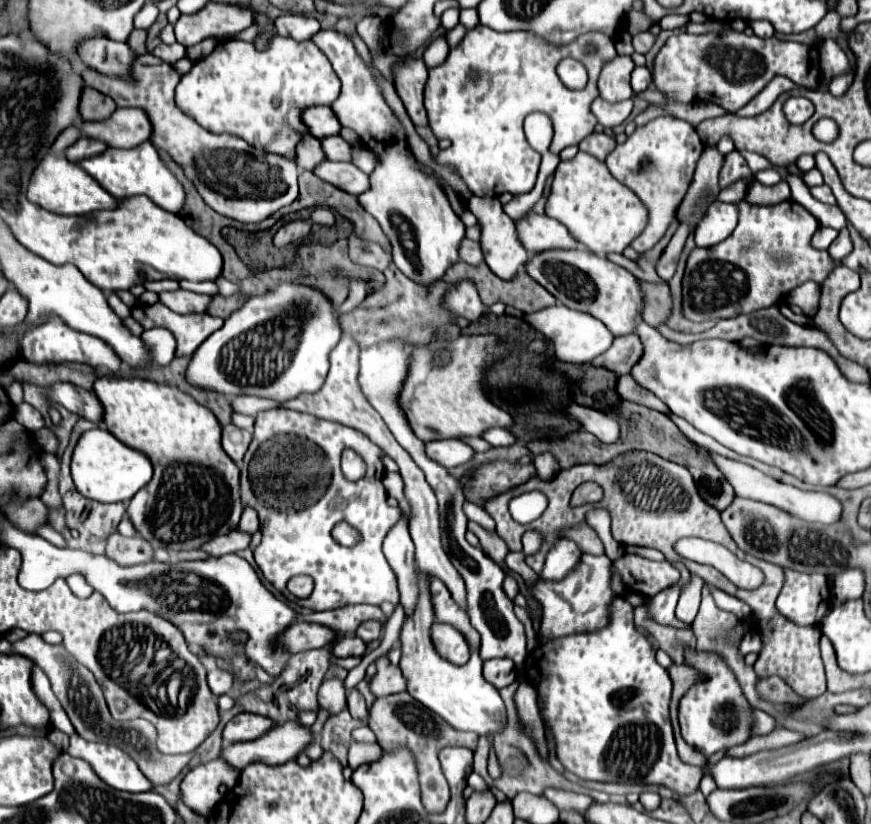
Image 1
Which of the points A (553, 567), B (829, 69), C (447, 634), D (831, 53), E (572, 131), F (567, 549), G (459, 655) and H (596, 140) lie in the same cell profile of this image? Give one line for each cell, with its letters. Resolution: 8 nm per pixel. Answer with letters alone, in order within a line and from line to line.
A F
B D
C G
E
H

